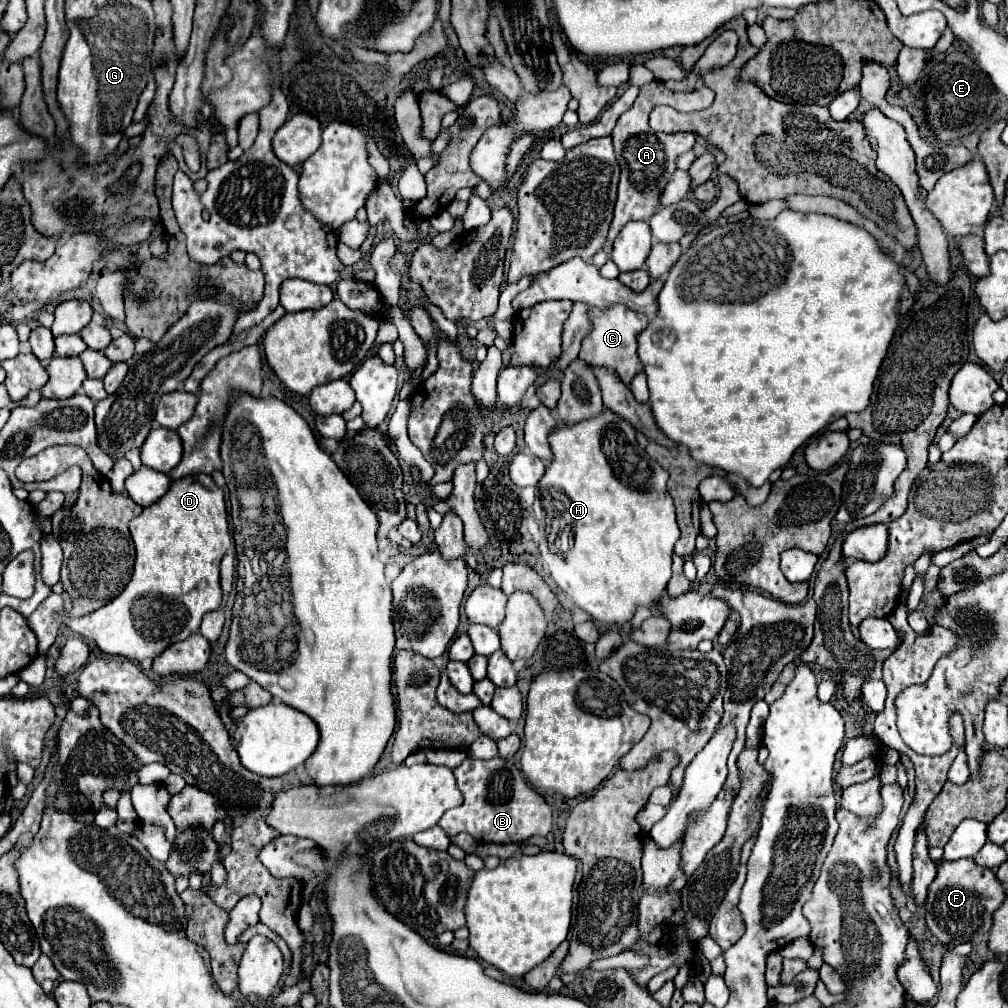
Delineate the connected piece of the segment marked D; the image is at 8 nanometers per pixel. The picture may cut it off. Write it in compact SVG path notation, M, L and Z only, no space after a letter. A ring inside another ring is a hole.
M211 475L177 479L159 501L145 507L129 523L129 529L137 559L133 577L123 593L91 615L71 617L61 611L57 619L73 633L95 641L107 655L143 661L147 657L153 659L171 643L199 633L201 617L221 605L219 563L231 547L223 491Z

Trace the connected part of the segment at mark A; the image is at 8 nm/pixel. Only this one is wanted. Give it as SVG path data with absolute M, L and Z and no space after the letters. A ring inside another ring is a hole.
M651 81L641 87L639 97L635 99L633 107L625 111L611 137L613 137L613 149L617 163L621 167L621 179L619 179L619 191L617 191L617 203L615 203L615 217L609 227L607 243L605 243L605 253L609 255L611 243L617 237L617 233L629 223L629 221L647 221L657 209L659 209L659 199L669 183L671 175L677 171L677 157L691 151L695 145L695 135L693 133L655 133L651 131L647 119L649 113L655 105L673 105L673 109L681 113L691 113L691 111L701 111L707 109L713 103L713 91L709 87L695 89L691 93L679 93L667 89L661 81Z

